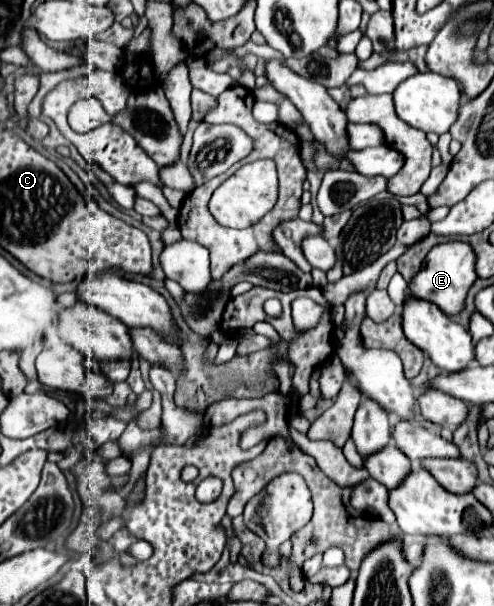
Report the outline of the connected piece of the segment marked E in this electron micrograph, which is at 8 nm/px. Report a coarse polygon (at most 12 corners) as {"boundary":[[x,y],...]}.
{"boundary":[[461,241],[427,253],[407,297],[445,315],[463,309],[475,279],[473,249]]}

